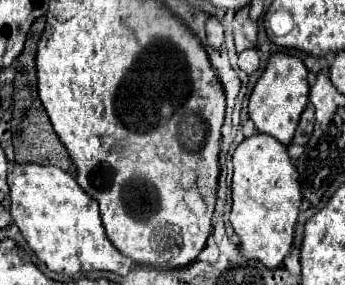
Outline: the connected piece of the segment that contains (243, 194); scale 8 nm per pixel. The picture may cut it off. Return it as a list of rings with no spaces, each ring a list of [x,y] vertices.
[[[256,133],[244,139],[232,157],[232,213],[230,221],[240,237],[240,253],[248,259],[258,259],[268,269],[276,269],[290,253],[294,241],[294,227],[302,203],[298,175],[290,163],[288,149],[274,137]]]

